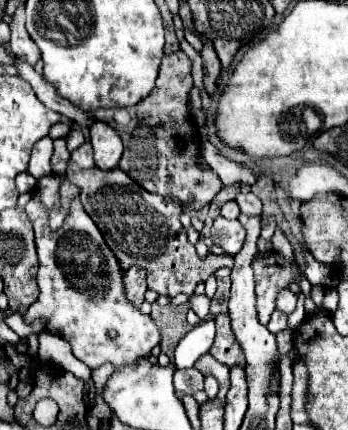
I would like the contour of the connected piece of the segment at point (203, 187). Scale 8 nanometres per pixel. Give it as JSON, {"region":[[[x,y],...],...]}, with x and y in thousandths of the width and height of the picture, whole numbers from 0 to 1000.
{"region":[[[529,121],[477,126],[460,149],[443,209],[374,251],[276,256],[276,279],[316,288],[356,330],[356,358],[339,381],[379,419],[425,447],[517,460],[534,488],[580,488],[632,447],[638,423],[621,400],[575,395],[563,363],[575,358],[575,321],[540,256],[540,214],[557,200],[546,172],[552,144]]]}

